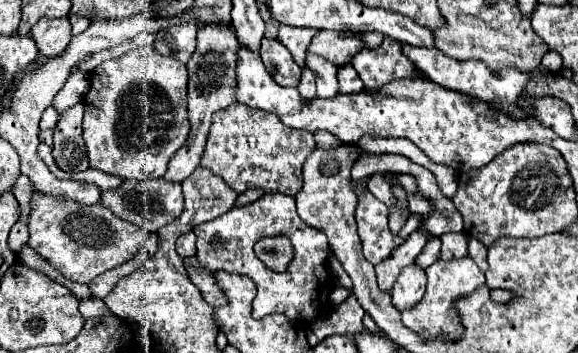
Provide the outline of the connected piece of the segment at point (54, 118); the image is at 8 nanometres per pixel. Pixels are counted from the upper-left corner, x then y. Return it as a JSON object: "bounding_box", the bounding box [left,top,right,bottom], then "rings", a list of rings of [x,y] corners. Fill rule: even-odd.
{"bounding_box":[39,106,59,130],"rings":[[[49,106],[43,113],[39,127],[41,130],[53,130],[58,122],[59,114],[53,106]]]}

